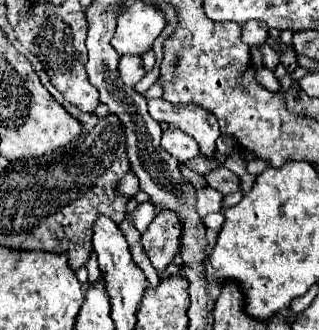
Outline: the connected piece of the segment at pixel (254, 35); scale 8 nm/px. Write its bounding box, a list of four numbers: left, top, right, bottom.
[242,20,268,46]

